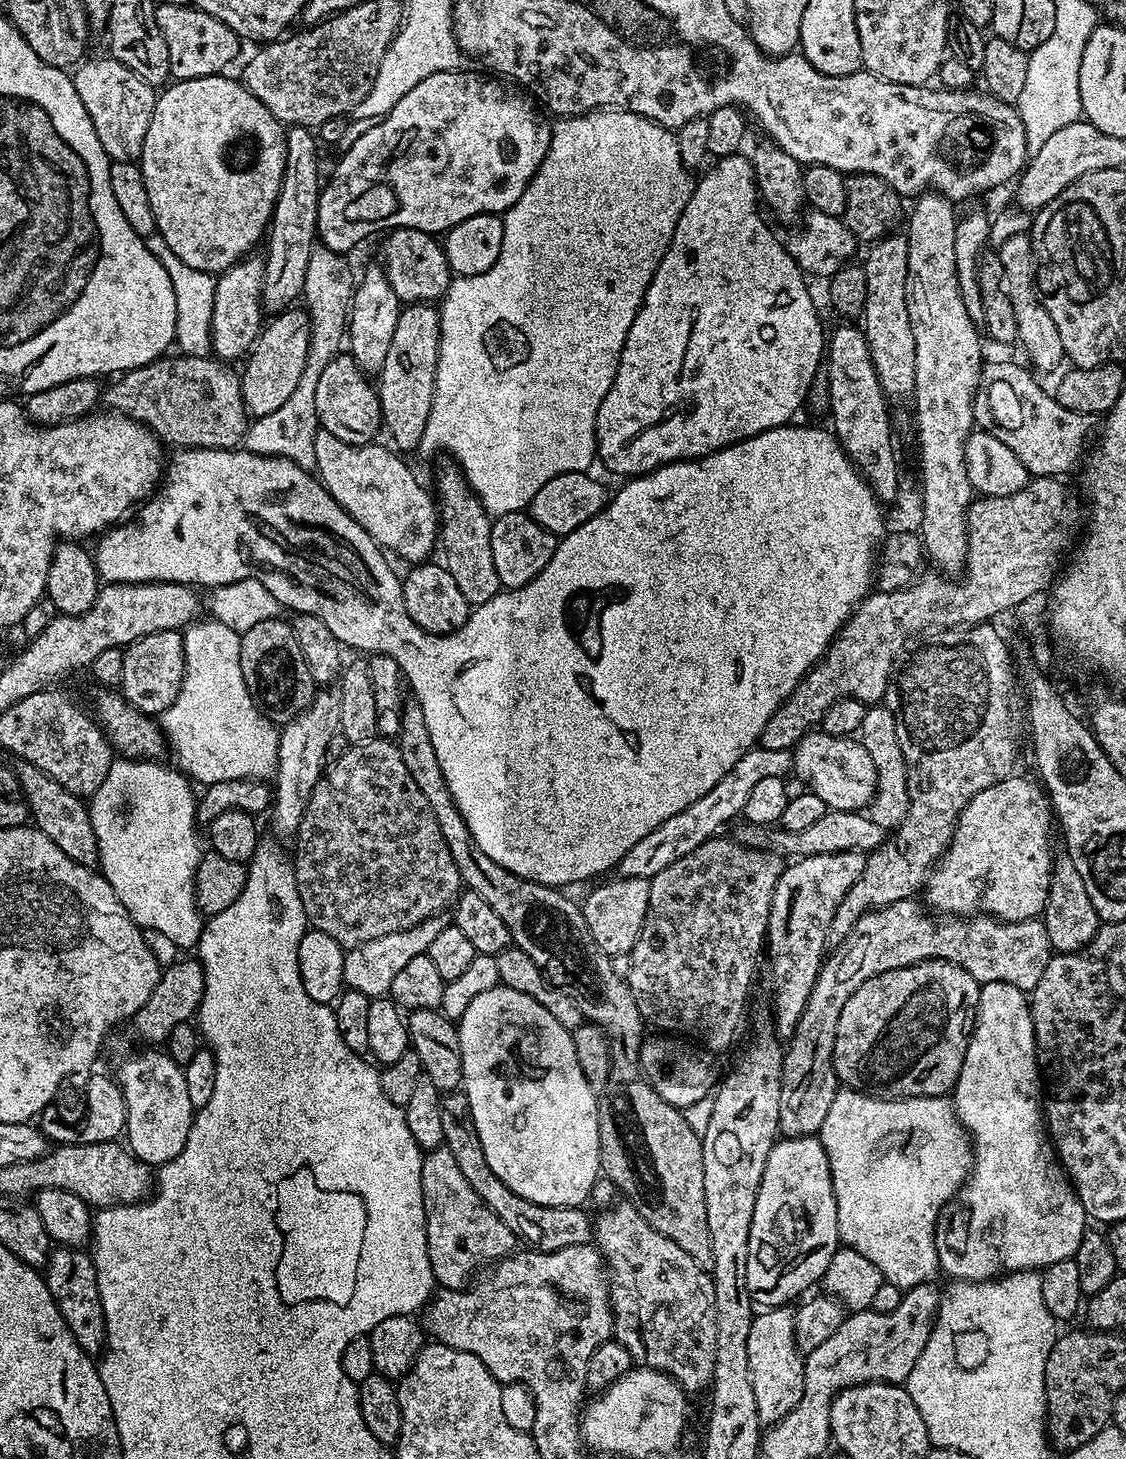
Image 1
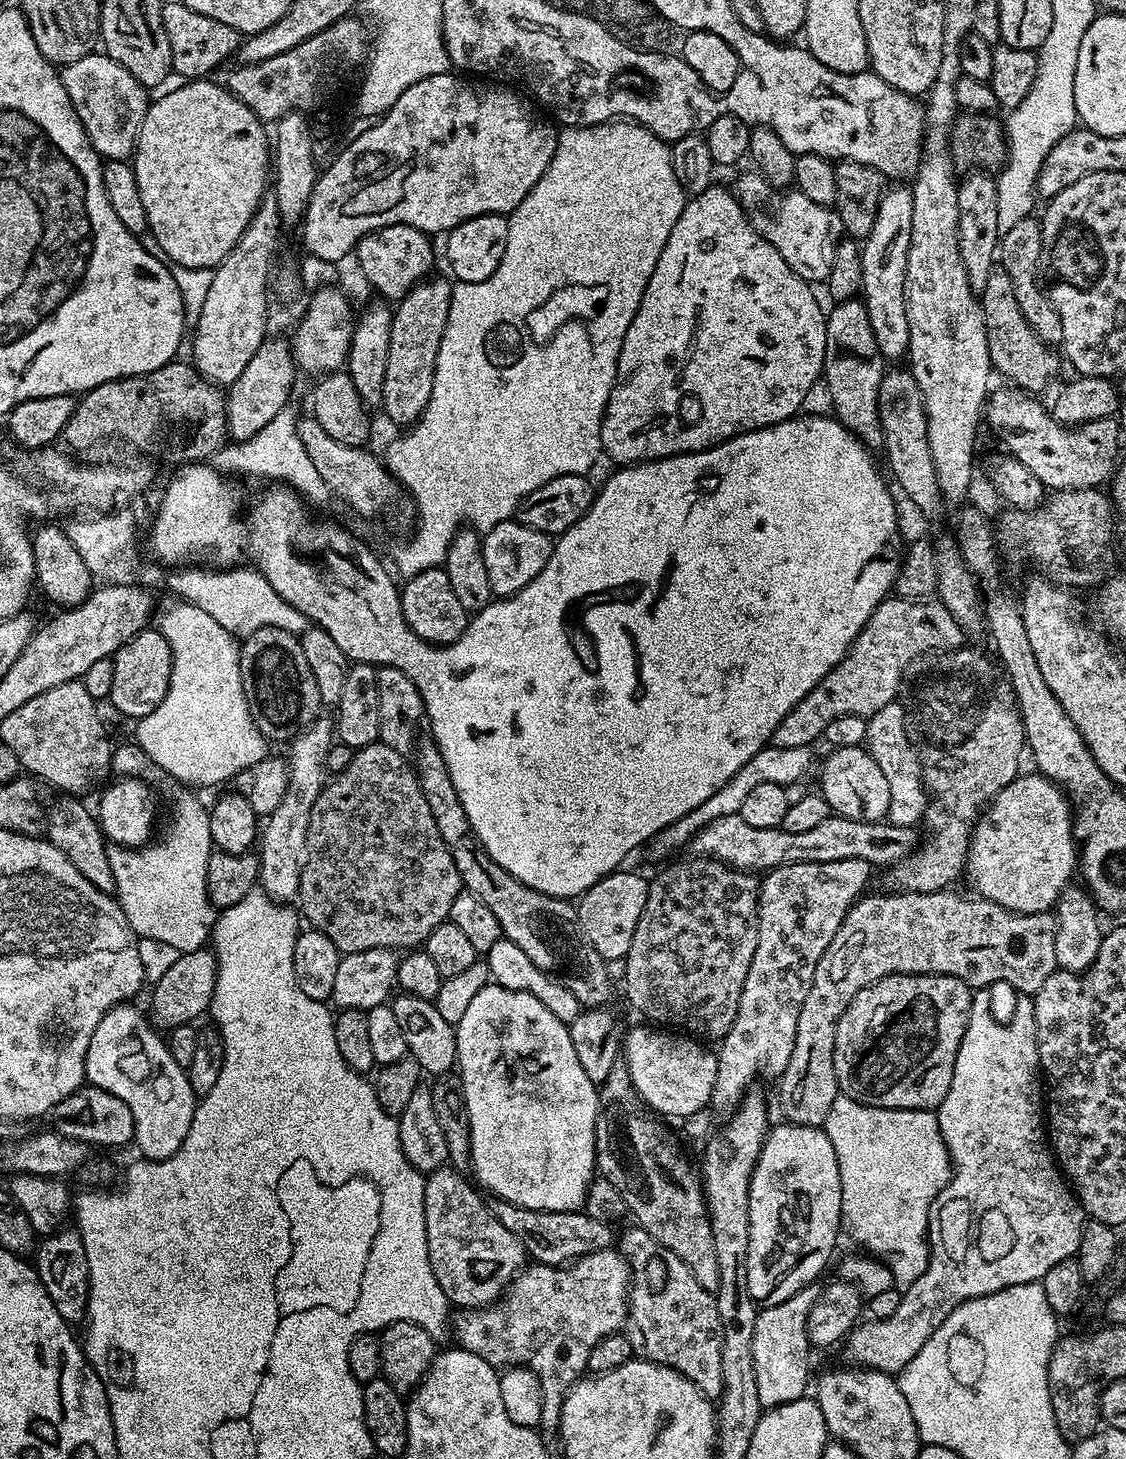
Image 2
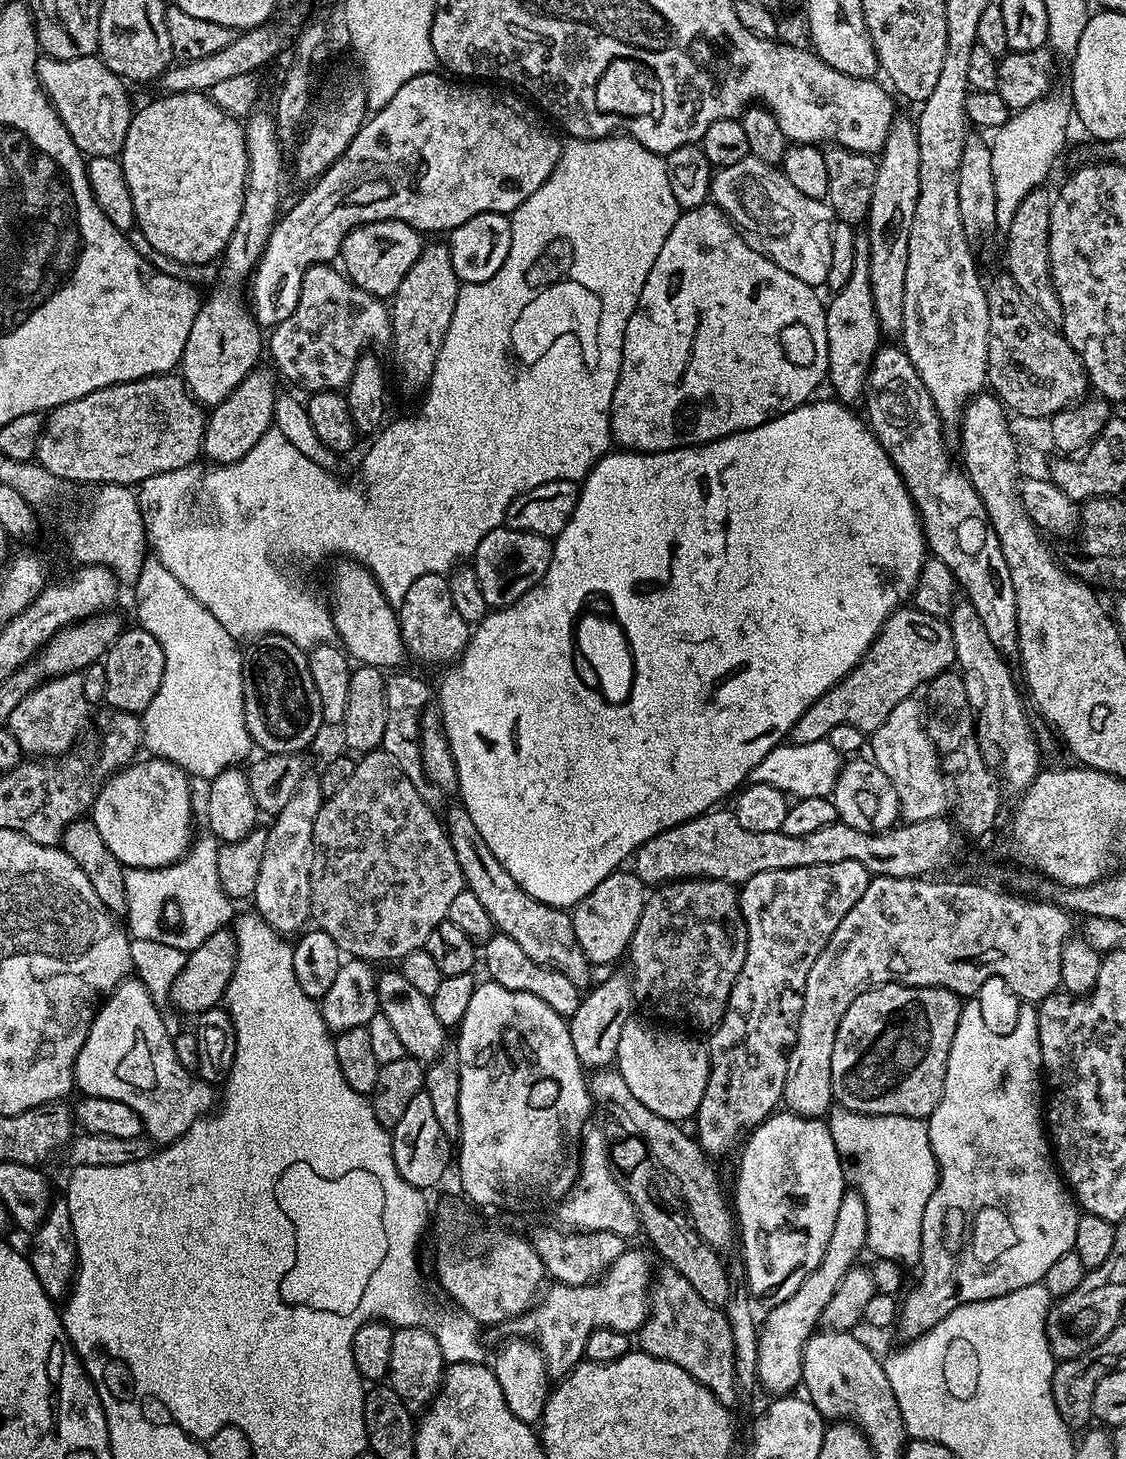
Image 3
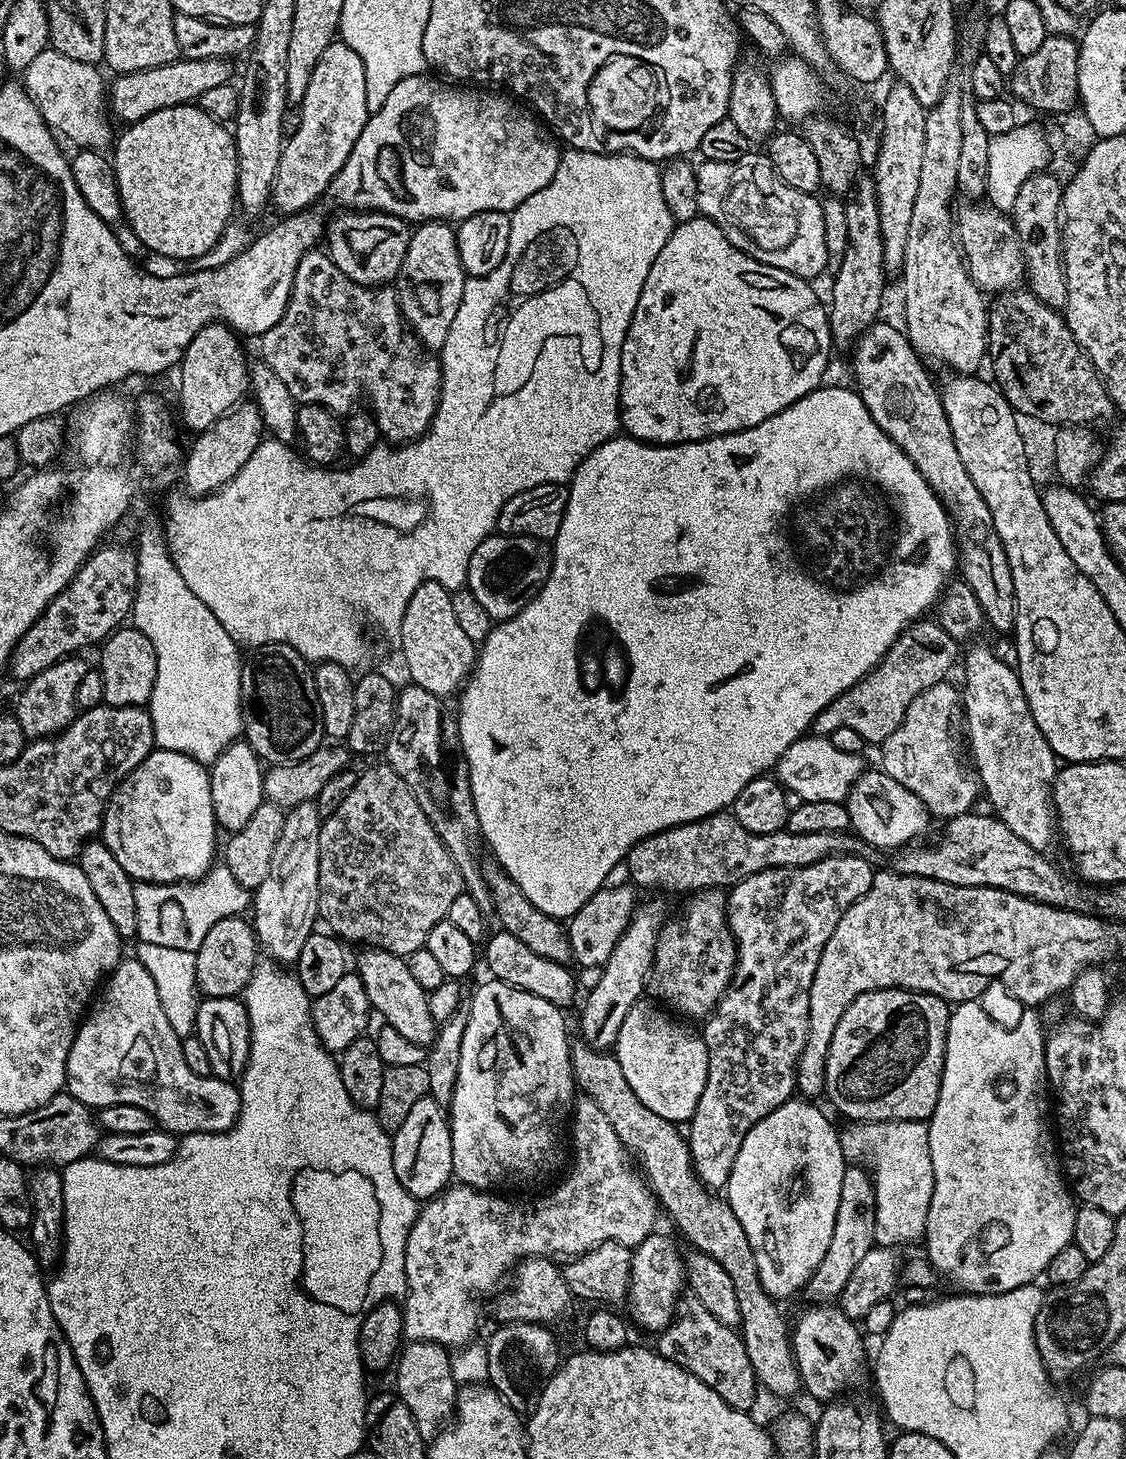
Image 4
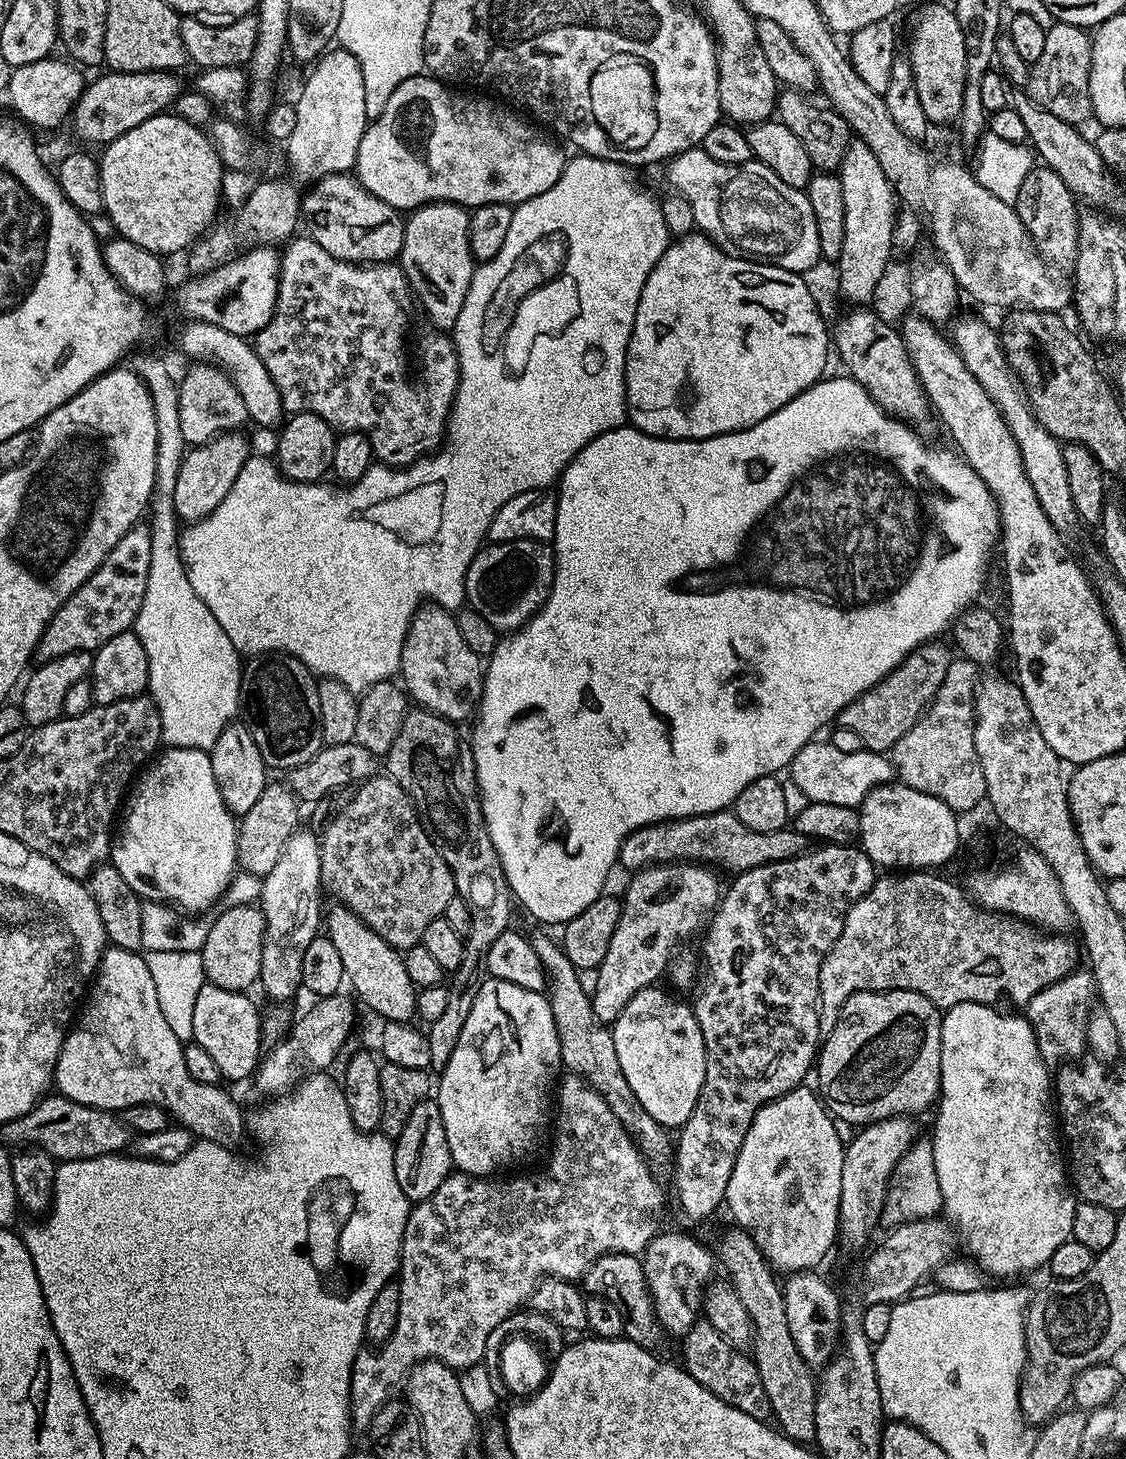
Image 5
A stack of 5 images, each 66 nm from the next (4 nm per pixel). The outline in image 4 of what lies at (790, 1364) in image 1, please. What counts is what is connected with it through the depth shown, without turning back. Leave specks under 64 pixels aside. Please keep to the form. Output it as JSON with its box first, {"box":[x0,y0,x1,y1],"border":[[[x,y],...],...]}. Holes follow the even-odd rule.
{"box":[806,1166,877,1302],"border":[[[860,1166],[845,1167],[842,1174],[842,1194],[838,1194],[838,1214],[834,1214],[834,1235],[830,1237],[830,1246],[826,1246],[826,1255],[822,1257],[822,1262],[818,1262],[818,1270],[809,1278],[806,1285],[809,1301],[812,1302],[832,1302],[835,1301],[850,1282],[850,1274],[854,1274],[858,1262],[870,1254],[870,1250],[877,1247],[875,1240],[875,1186],[873,1177]]]}

